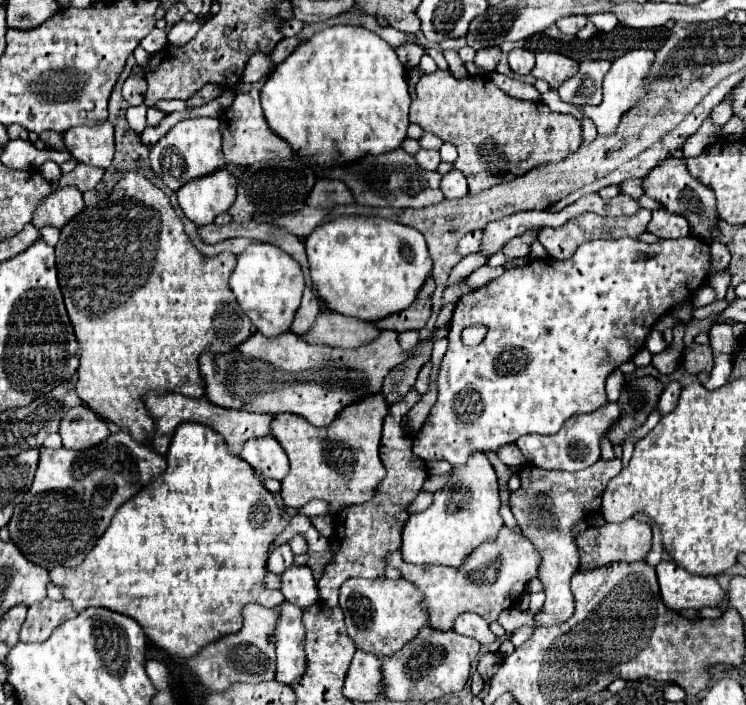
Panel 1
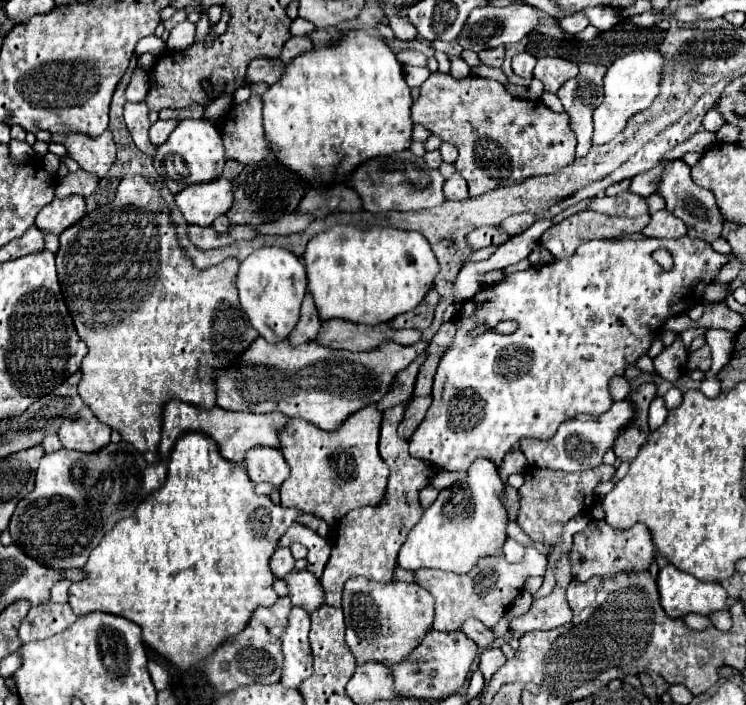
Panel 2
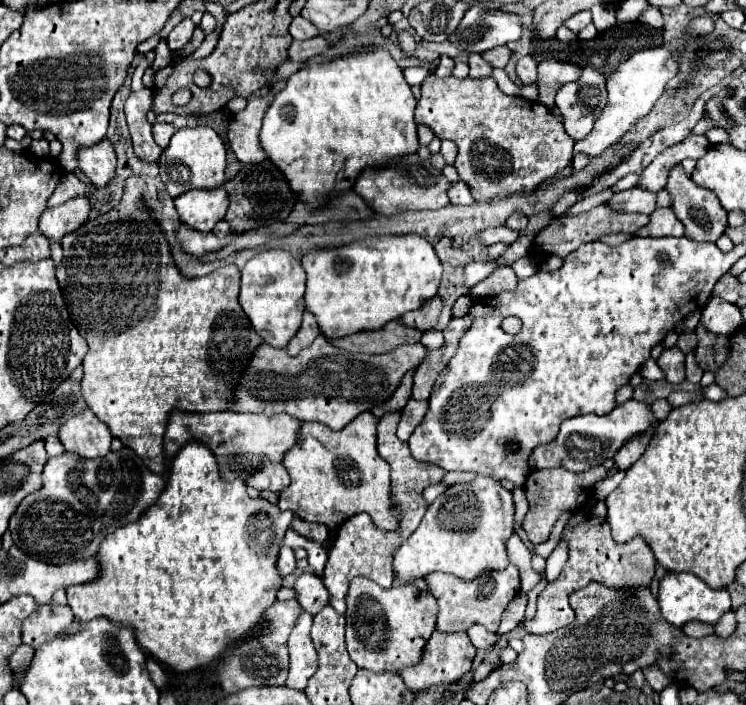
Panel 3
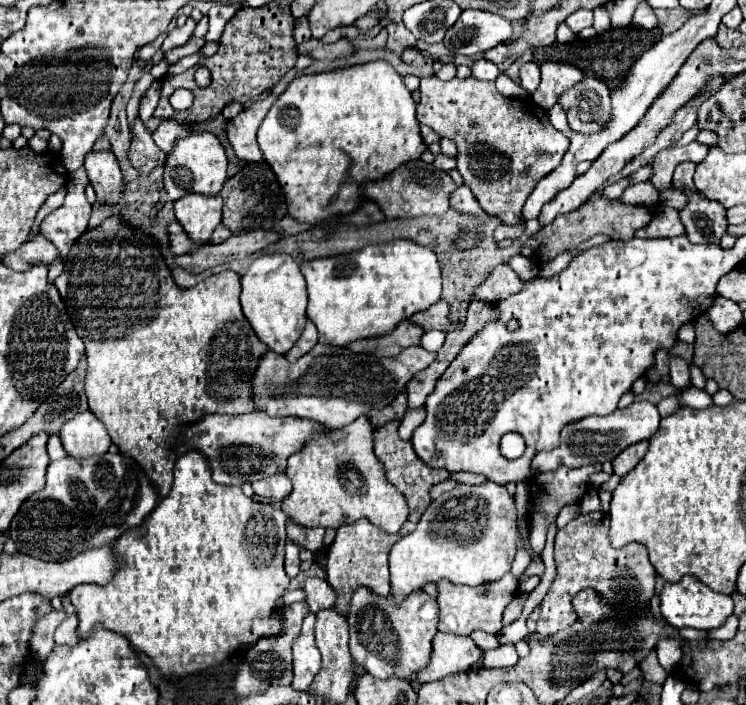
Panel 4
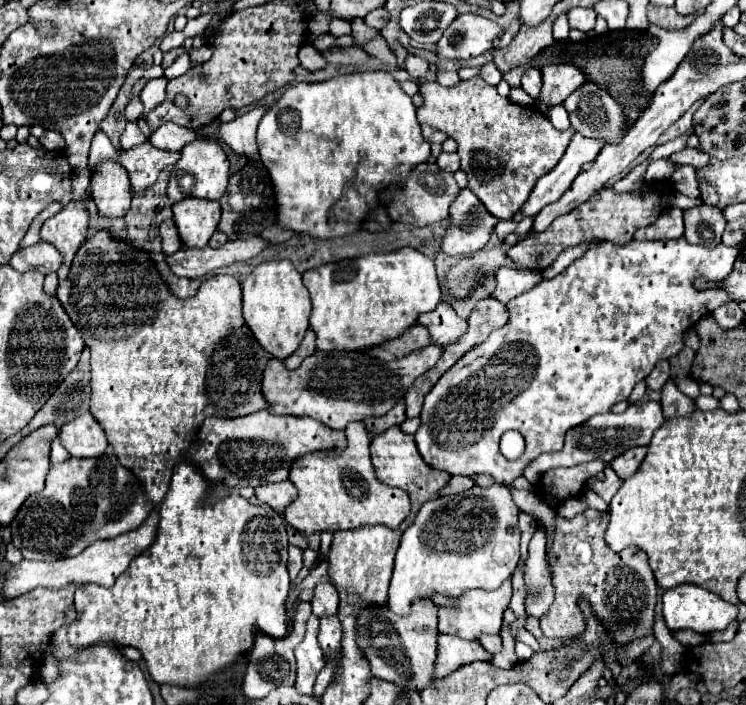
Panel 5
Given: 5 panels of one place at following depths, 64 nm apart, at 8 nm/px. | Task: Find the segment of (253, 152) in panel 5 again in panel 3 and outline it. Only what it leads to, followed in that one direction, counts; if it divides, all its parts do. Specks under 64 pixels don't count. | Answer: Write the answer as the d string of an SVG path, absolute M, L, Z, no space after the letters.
M283 79L276 83L266 96L252 98L244 110L232 116L228 126L228 146L240 162L266 160L266 154L258 142L258 132L267 108L286 81L287 79Z

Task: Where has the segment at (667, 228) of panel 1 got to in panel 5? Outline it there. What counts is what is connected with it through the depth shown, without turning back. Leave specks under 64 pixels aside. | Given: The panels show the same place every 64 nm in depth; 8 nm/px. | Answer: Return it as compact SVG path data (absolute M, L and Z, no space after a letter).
M670 208L656 220L654 224L640 228L634 234L634 240L676 240L684 234L684 222L682 222L682 210Z

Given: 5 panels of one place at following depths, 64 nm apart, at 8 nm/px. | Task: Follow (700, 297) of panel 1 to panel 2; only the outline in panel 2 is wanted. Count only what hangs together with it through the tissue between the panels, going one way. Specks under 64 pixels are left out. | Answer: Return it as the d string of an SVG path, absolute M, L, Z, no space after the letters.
M712 282L704 292L704 302L720 302L720 300L726 300L728 294L730 294L730 284L722 286L722 284Z

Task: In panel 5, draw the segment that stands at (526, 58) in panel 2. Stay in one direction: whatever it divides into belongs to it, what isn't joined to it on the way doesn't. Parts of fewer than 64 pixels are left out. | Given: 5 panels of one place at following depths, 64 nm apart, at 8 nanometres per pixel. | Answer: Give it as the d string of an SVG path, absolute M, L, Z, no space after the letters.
M530 68L522 78L522 90L536 100L540 96L540 88L542 88L542 74L540 70Z

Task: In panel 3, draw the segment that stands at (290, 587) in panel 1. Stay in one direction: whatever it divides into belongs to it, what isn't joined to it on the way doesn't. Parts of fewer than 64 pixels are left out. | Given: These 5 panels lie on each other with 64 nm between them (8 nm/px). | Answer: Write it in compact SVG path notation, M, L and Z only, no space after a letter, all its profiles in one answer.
M304 572L296 578L294 590L298 592L300 606L310 614L318 614L330 600L330 594L328 594L322 578L318 578L316 574L310 574L310 572Z

